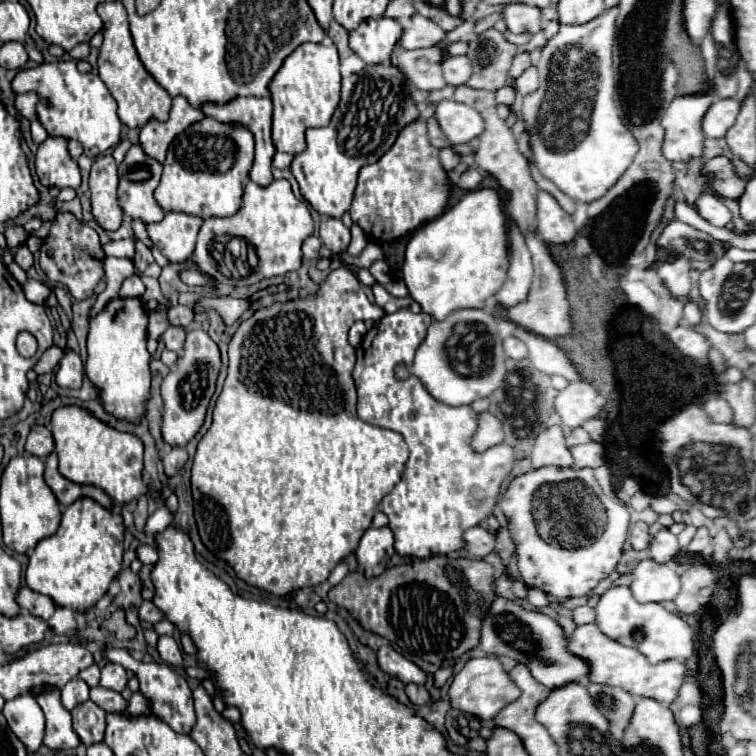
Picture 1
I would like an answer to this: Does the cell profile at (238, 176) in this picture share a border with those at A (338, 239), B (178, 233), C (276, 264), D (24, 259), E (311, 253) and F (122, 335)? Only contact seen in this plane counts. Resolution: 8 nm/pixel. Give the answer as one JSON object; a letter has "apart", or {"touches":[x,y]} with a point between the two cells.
{"A":"apart","B":{"touches":[185,213]},"C":{"touches":[236,211]},"D":"apart","E":"apart","F":"apart"}

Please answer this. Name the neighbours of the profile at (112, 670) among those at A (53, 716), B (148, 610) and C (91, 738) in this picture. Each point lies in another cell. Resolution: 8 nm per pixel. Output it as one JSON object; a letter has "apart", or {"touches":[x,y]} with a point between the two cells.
{"A":"apart","B":"apart","C":"apart"}

